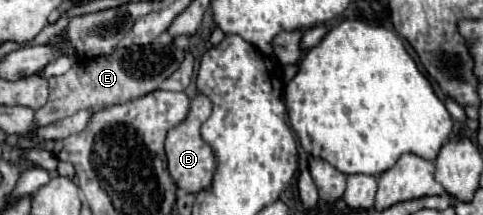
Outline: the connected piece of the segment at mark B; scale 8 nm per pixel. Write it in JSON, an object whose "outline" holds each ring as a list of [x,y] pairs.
{"outline":[[[198,93],[190,103],[190,113],[186,121],[182,121],[178,127],[168,131],[166,137],[166,157],[168,157],[168,171],[178,183],[182,191],[188,193],[200,193],[208,185],[212,185],[212,177],[216,175],[216,153],[212,153],[212,147],[200,137],[200,127],[208,117],[212,115],[212,101],[210,97],[204,97]]]}

